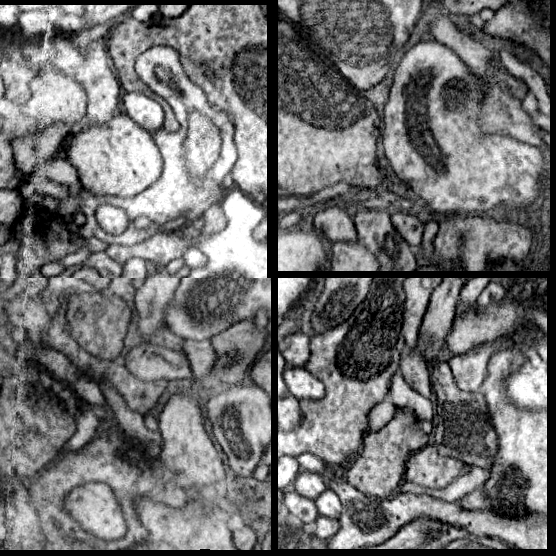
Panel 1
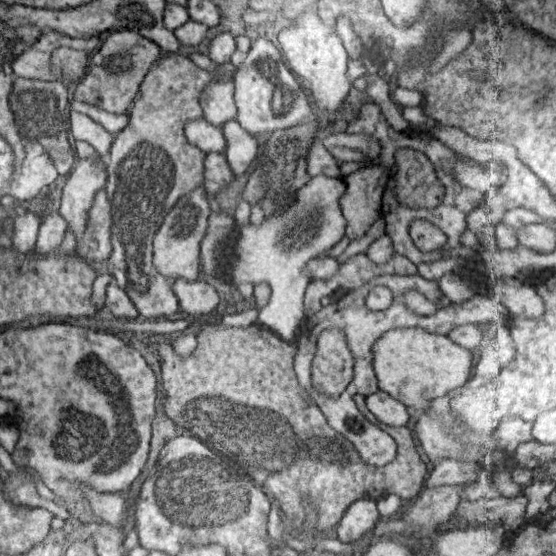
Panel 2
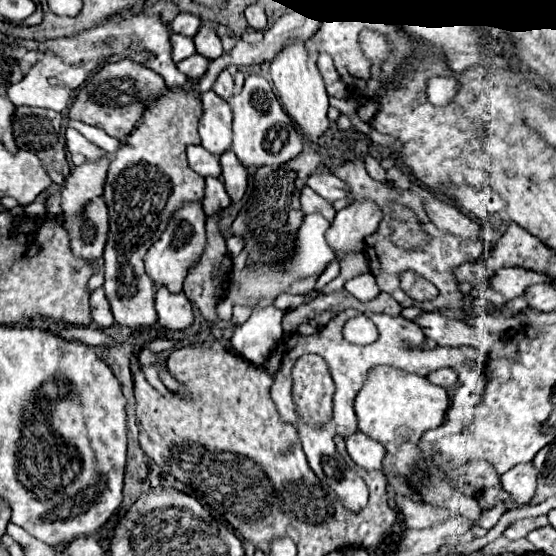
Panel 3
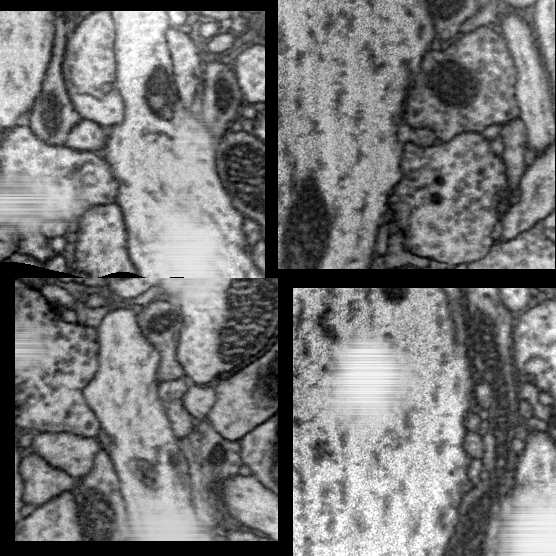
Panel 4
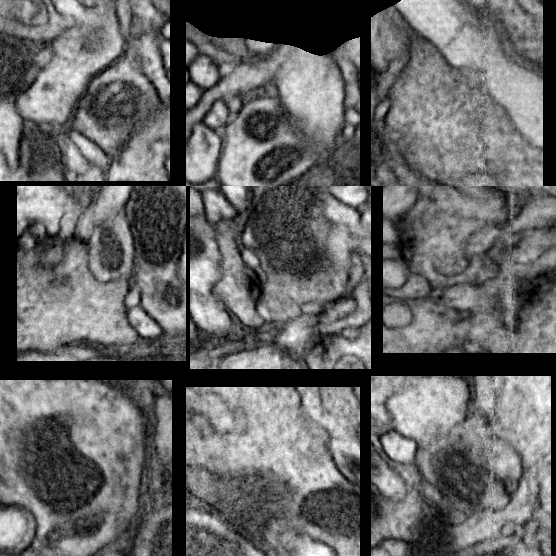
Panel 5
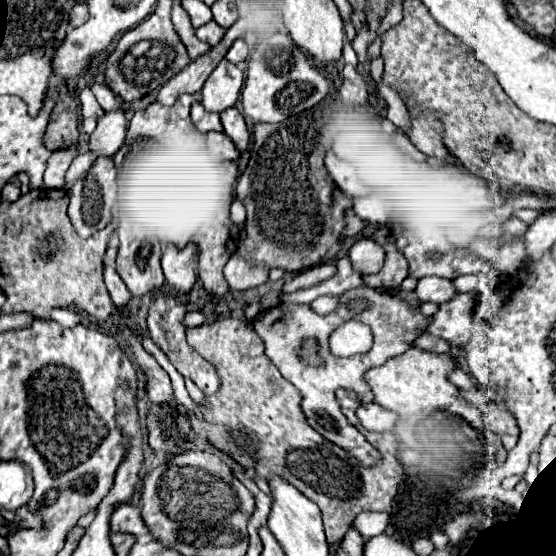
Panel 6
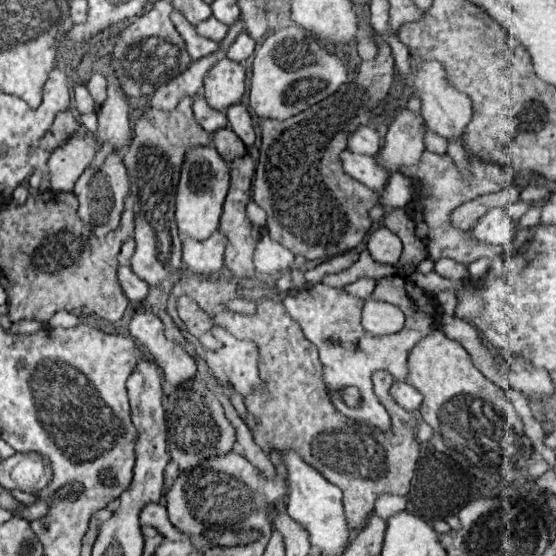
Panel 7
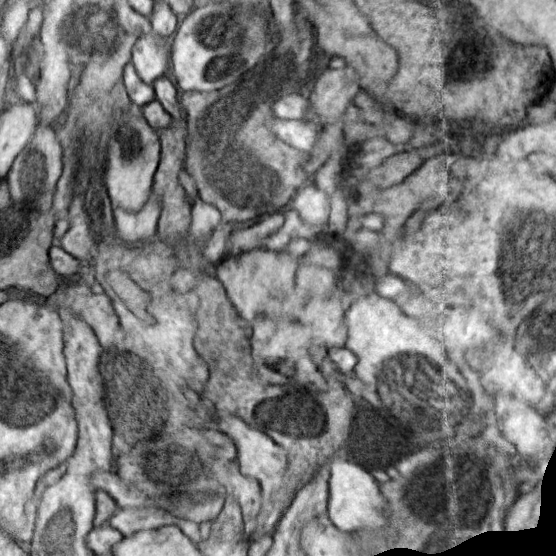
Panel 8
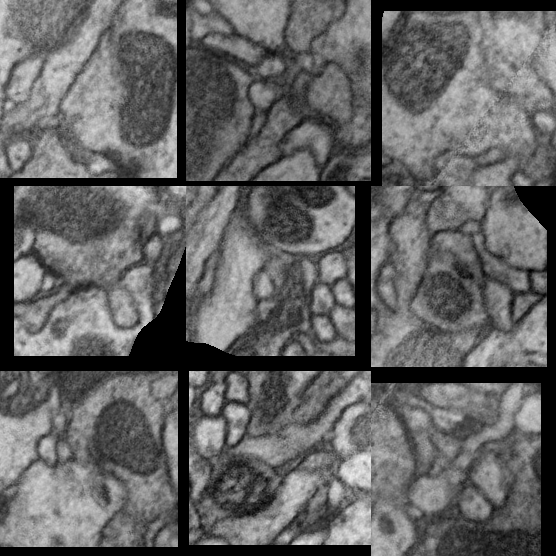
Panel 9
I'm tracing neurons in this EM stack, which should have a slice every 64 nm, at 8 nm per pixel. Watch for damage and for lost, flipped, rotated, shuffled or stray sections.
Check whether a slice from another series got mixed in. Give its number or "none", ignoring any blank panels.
4

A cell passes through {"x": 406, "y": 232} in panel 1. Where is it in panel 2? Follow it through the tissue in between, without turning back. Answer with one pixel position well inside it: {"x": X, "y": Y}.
{"x": 118, "y": 303}

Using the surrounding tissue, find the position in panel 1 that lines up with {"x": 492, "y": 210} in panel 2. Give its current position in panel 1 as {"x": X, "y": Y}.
{"x": 23, "y": 288}

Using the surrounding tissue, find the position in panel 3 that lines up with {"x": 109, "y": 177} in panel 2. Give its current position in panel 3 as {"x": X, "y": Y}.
{"x": 110, "y": 189}

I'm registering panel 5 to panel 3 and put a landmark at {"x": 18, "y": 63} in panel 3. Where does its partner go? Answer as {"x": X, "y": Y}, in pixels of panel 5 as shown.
{"x": 26, "y": 67}

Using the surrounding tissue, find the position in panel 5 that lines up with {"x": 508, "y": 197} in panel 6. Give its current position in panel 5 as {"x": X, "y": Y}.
{"x": 524, "y": 208}

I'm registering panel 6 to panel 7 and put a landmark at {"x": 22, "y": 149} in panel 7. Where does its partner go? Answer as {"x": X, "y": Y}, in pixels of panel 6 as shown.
{"x": 17, "y": 146}

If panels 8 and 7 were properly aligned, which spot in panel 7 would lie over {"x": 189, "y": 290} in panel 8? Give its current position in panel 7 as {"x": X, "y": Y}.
{"x": 256, "y": 315}

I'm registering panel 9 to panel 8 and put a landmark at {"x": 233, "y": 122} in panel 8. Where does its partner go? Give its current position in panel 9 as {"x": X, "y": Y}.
{"x": 530, "y": 537}

